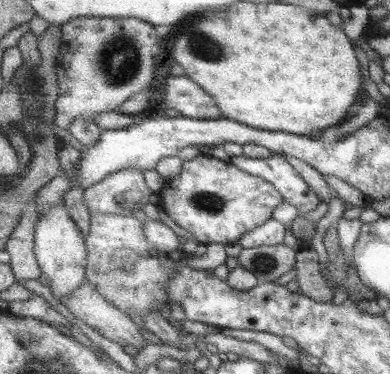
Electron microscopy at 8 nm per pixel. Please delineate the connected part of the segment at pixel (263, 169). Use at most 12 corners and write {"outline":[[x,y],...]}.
{"outline":[[283,155],[228,162],[272,184],[299,215],[320,203]]}

